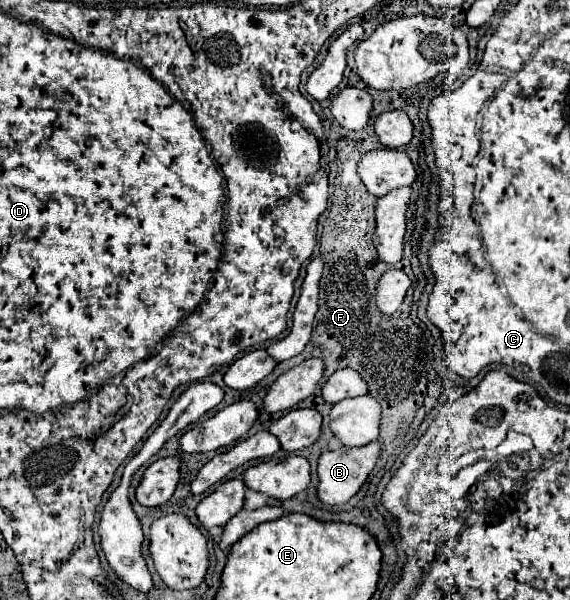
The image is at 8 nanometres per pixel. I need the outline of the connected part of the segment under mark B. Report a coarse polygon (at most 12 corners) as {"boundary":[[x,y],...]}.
{"boundary":[[381,441],[319,457],[317,495],[347,503],[367,481]]}

